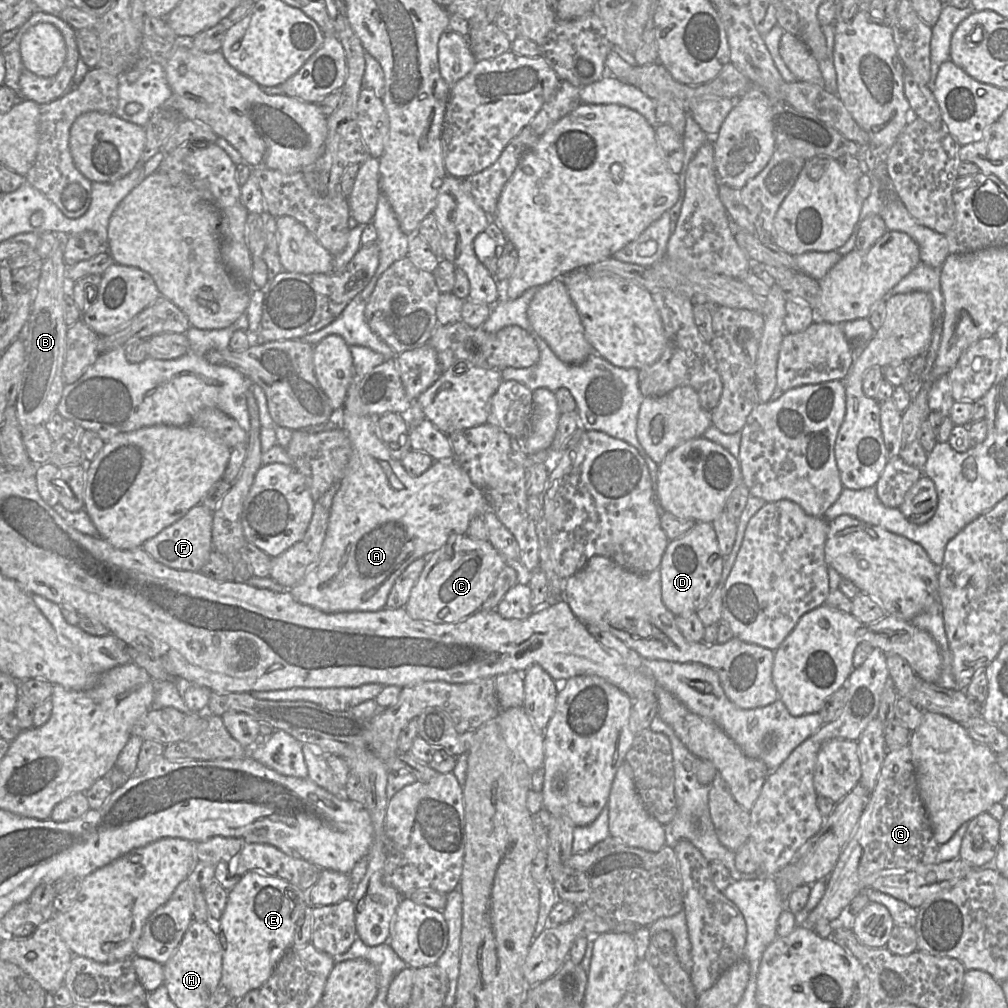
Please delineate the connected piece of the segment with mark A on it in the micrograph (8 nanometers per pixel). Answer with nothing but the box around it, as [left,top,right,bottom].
[285,406,489,613]

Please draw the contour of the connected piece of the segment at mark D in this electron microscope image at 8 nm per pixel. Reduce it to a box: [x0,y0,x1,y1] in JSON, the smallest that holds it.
[659,522,724,616]

